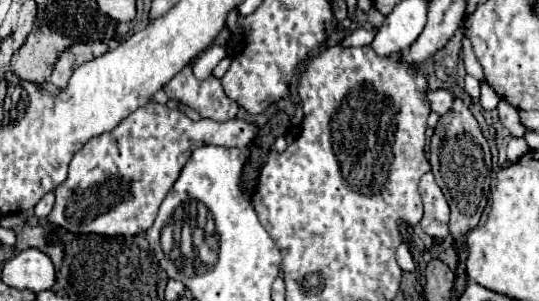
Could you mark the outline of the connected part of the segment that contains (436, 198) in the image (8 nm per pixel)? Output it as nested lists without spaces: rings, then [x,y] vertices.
[[[425,173],[421,177],[421,183],[419,183],[419,193],[423,197],[423,203],[425,203],[425,213],[423,213],[423,219],[421,219],[421,229],[435,237],[435,239],[445,239],[449,235],[449,203],[443,195],[443,191],[439,189],[439,185],[435,183],[435,177],[433,173]]]

